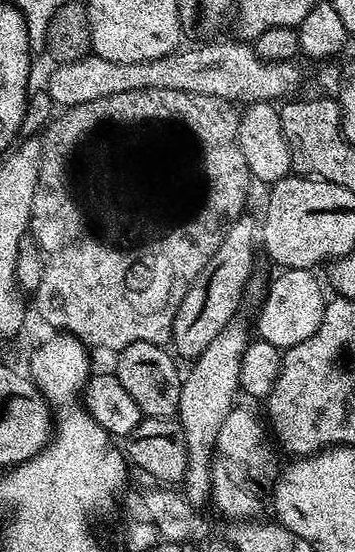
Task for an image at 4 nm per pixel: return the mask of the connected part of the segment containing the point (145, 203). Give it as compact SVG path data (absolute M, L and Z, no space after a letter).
M132 89L132 93L112 93L112 97L100 97L100 101L88 101L84 105L67 107L61 113L55 114L54 118L46 124L45 132L41 136L42 164L40 165L40 177L36 185L36 197L32 201L29 234L33 235L38 243L43 259L43 275L40 277L38 287L32 291L32 297L34 297L34 303L32 299L32 307L33 310L34 307L38 310L39 317L48 326L54 327L50 329L58 333L74 335L81 343L85 343L87 348L103 347L104 350L111 351L111 353L123 351L128 345L132 345L132 341L152 341L153 343L163 345L171 342L170 330L174 324L176 309L180 305L180 301L184 301L188 289L196 281L200 269L204 269L204 265L208 265L212 253L216 253L220 241L226 236L226 228L245 212L242 210L246 207L246 190L252 186L252 180L248 165L244 165L244 153L240 153L240 141L238 140L239 114L239 108L235 104L220 97L204 97L204 93L180 93L180 89Z

